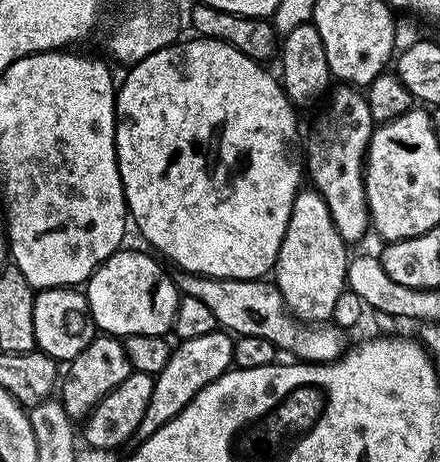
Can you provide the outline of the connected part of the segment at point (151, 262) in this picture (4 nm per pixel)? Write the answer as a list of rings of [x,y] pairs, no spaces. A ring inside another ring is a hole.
[[[129,247],[121,248],[104,260],[96,272],[86,282],[88,306],[97,330],[104,335],[115,335],[123,339],[130,335],[165,335],[176,324],[176,309],[180,305],[181,292],[176,288],[176,282],[155,261],[155,256],[147,257],[144,253],[135,253]]]

